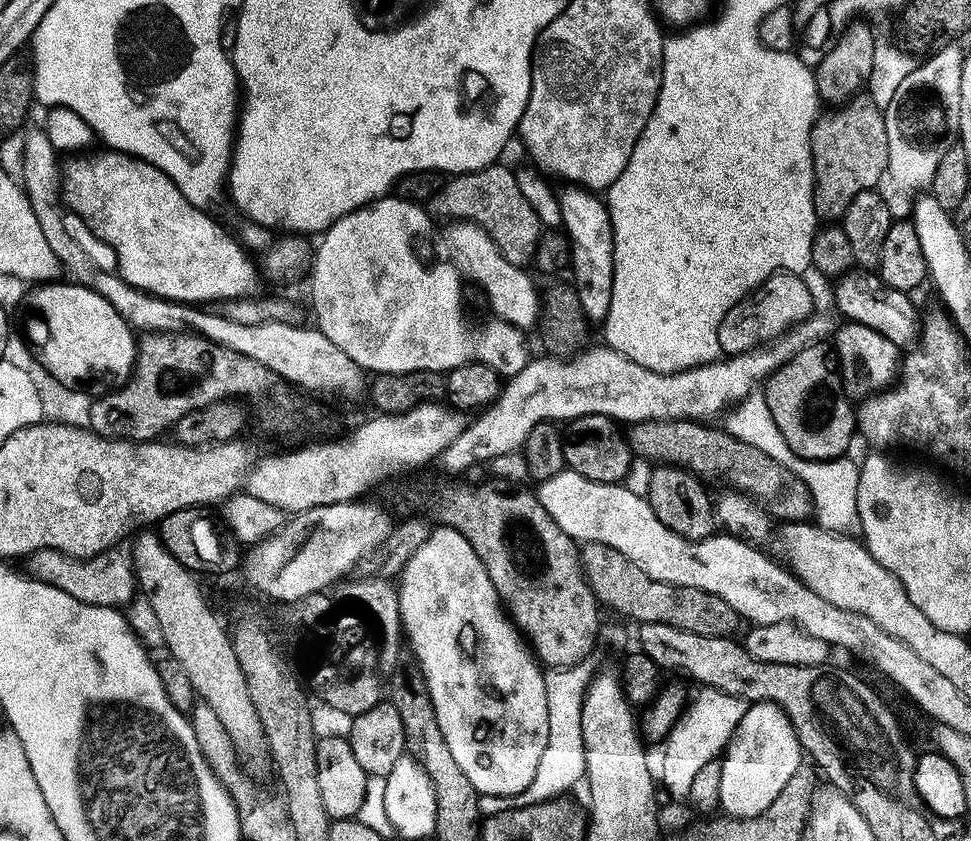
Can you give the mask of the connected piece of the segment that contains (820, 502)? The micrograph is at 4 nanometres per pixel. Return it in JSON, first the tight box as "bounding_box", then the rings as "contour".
{"bounding_box":[722,390,860,534],"contour":[[[756,390],[744,397],[725,415],[726,420],[722,426],[728,433],[734,435],[740,441],[749,442],[752,446],[758,446],[774,462],[786,466],[786,470],[796,472],[798,478],[810,490],[814,505],[814,520],[820,527],[831,532],[843,532],[856,534],[860,532],[860,515],[858,514],[858,474],[860,469],[857,461],[849,458],[837,458],[834,460],[803,460],[790,446],[786,446],[786,438],[782,438],[782,430],[774,426],[774,418],[770,418],[770,406],[766,406],[766,398],[763,391]]]}

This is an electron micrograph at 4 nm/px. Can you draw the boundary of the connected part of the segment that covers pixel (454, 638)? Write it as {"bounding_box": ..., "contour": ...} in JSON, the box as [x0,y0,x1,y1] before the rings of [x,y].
{"bounding_box":[398,527,547,798],"contour":[[[433,527],[426,542],[400,573],[398,595],[400,623],[407,647],[420,666],[442,737],[462,774],[480,794],[509,798],[526,790],[547,744],[544,672],[500,603],[500,595],[486,574],[486,566],[482,566],[478,554],[474,554],[474,546],[470,546],[458,530]]]}

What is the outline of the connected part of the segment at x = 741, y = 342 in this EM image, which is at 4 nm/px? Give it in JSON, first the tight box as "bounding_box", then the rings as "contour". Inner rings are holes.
{"bounding_box":[718,272,815,354],"contour":[[[779,272],[739,300],[718,326],[721,353],[735,354],[759,348],[810,316],[815,309],[814,298],[803,280],[795,273]]]}

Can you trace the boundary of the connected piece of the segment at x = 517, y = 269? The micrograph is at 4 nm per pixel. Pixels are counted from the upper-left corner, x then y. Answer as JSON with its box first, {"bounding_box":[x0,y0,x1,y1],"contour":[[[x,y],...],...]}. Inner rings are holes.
{"bounding_box":[450,220,538,330],"contour":[[[457,220],[452,228],[452,254],[450,263],[457,269],[465,281],[473,280],[480,284],[488,304],[493,308],[495,315],[506,323],[513,324],[521,330],[535,325],[538,320],[538,288],[532,285],[525,269],[519,264],[506,262],[498,247],[478,225],[471,220]]]}

